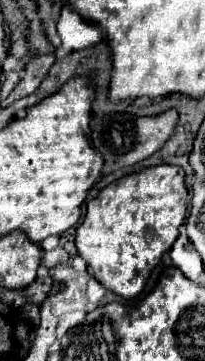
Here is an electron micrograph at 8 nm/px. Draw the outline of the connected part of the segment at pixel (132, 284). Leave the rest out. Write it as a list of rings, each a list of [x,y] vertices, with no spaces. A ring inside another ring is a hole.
[[[160,164],[142,174],[126,176],[106,186],[86,204],[84,222],[76,228],[76,248],[86,260],[94,278],[110,292],[122,298],[138,296],[150,272],[178,238],[178,230],[186,218],[188,190],[184,186],[184,170]]]

